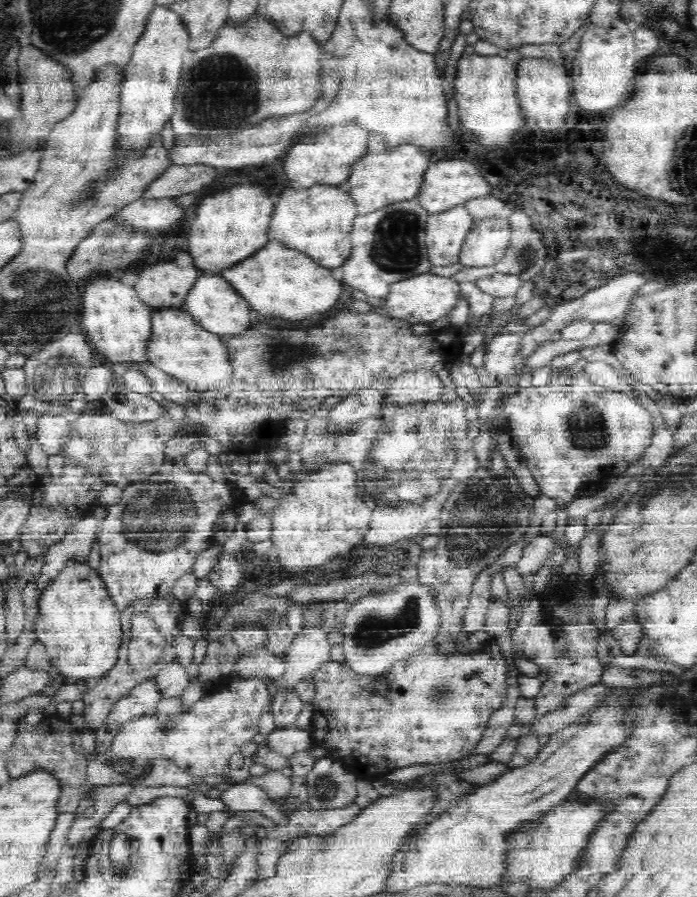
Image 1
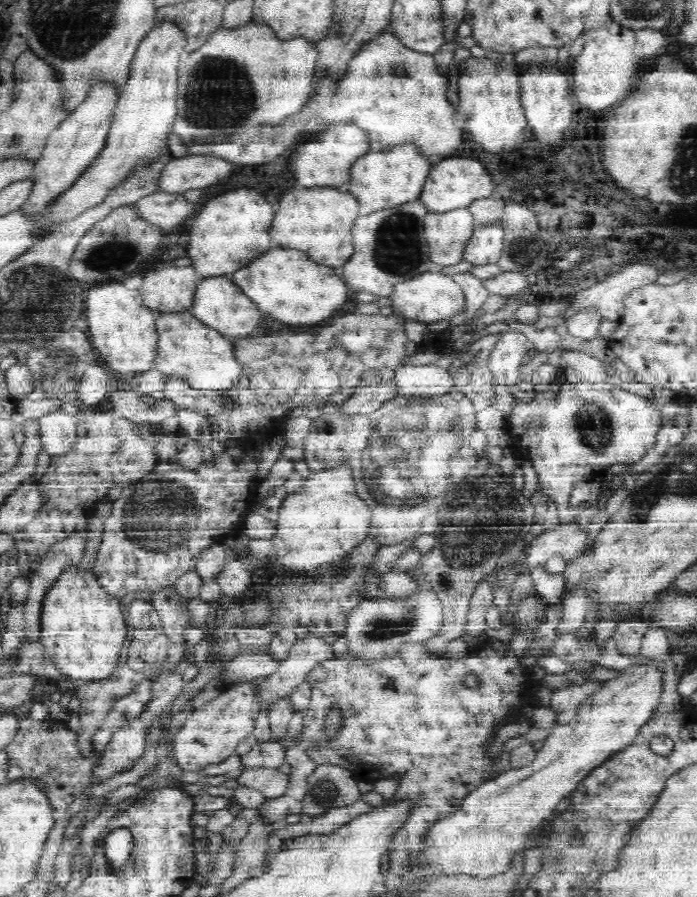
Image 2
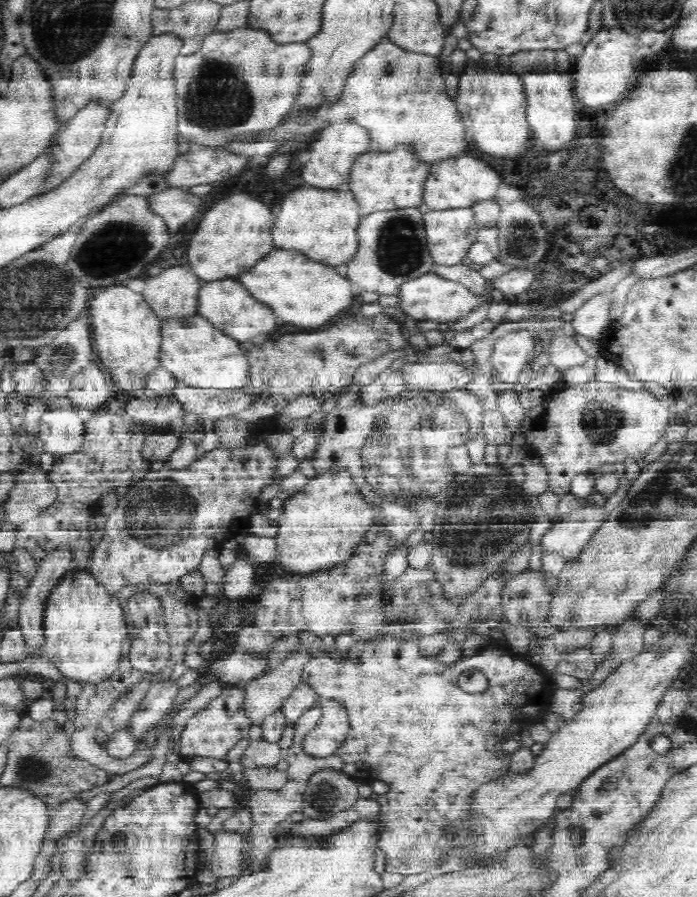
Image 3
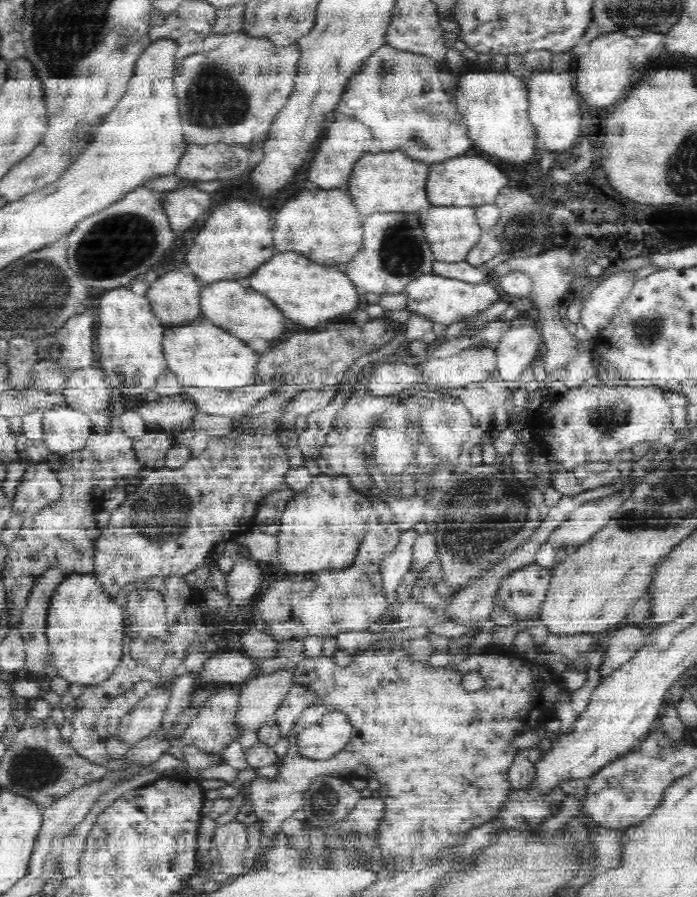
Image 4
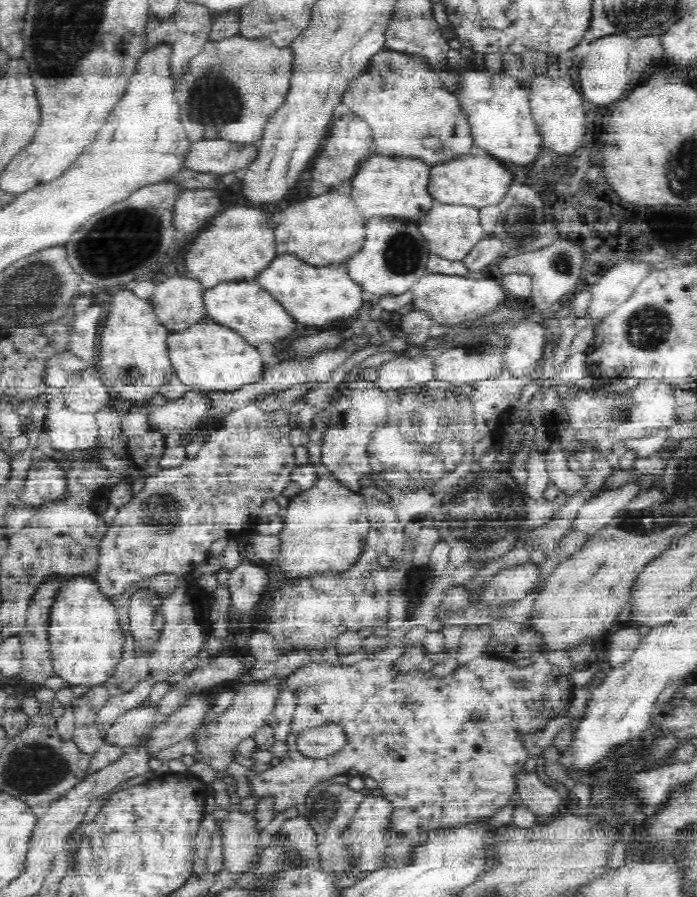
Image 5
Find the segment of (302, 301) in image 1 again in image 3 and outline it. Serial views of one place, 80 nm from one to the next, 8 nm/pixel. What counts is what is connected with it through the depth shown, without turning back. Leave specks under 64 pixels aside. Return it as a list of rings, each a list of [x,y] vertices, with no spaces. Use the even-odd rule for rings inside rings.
[[[274,249],[262,262],[259,262],[249,273],[241,274],[237,278],[256,298],[260,298],[268,306],[273,307],[274,314],[282,316],[286,322],[304,326],[304,328],[316,328],[328,324],[328,320],[334,320],[338,313],[346,312],[354,300],[354,294],[350,298],[350,282],[336,274],[334,268],[326,268],[324,264],[318,264],[313,259],[308,260],[302,254],[294,250]]]

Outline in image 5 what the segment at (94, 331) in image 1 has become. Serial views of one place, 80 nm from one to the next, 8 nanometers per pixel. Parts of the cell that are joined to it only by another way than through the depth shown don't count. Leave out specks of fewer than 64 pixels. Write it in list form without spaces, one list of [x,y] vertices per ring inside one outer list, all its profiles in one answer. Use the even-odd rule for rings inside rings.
[[[132,292],[113,295],[100,336],[101,381],[114,388],[124,400],[130,400],[130,404],[134,402],[135,408],[152,409],[152,398],[177,376],[169,357],[169,336],[169,330],[161,325],[149,300]]]

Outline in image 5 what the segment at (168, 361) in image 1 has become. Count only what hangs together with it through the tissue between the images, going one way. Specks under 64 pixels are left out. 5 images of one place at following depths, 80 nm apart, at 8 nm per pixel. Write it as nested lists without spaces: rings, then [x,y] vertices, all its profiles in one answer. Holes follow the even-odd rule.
[[[209,316],[181,333],[170,334],[169,357],[176,369],[177,377],[195,391],[232,393],[240,389],[241,386],[260,382],[265,373],[264,362],[255,345],[246,342],[246,339],[234,327],[214,322]]]

